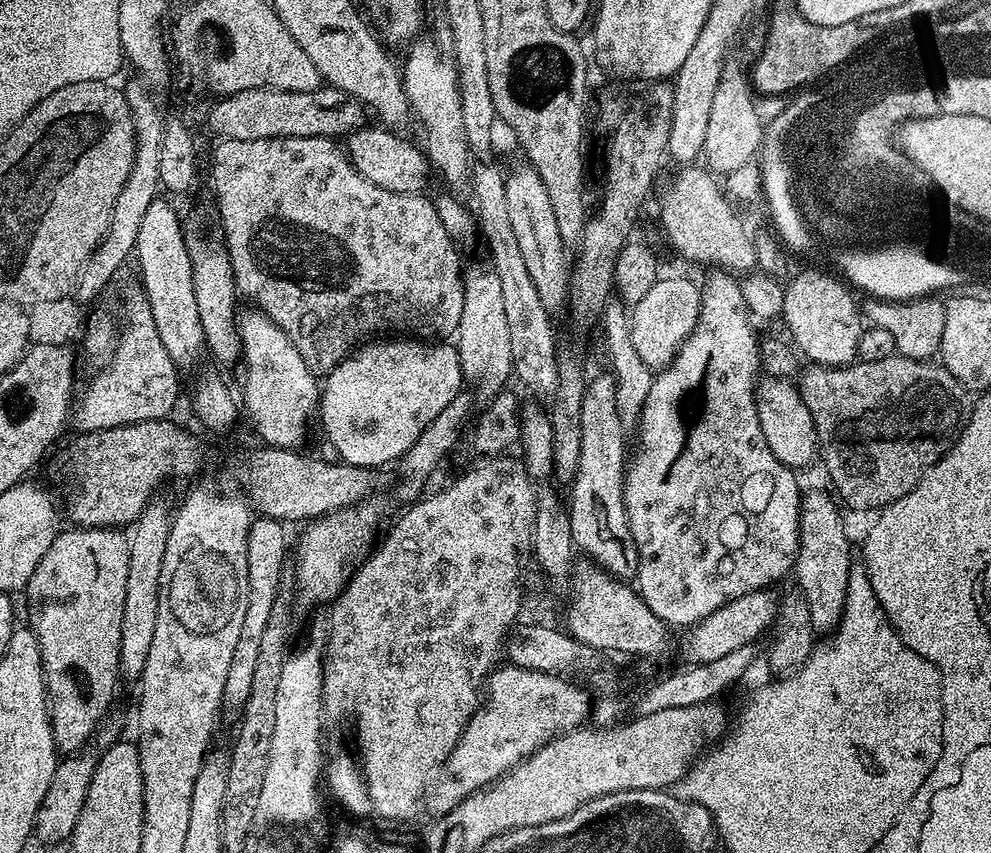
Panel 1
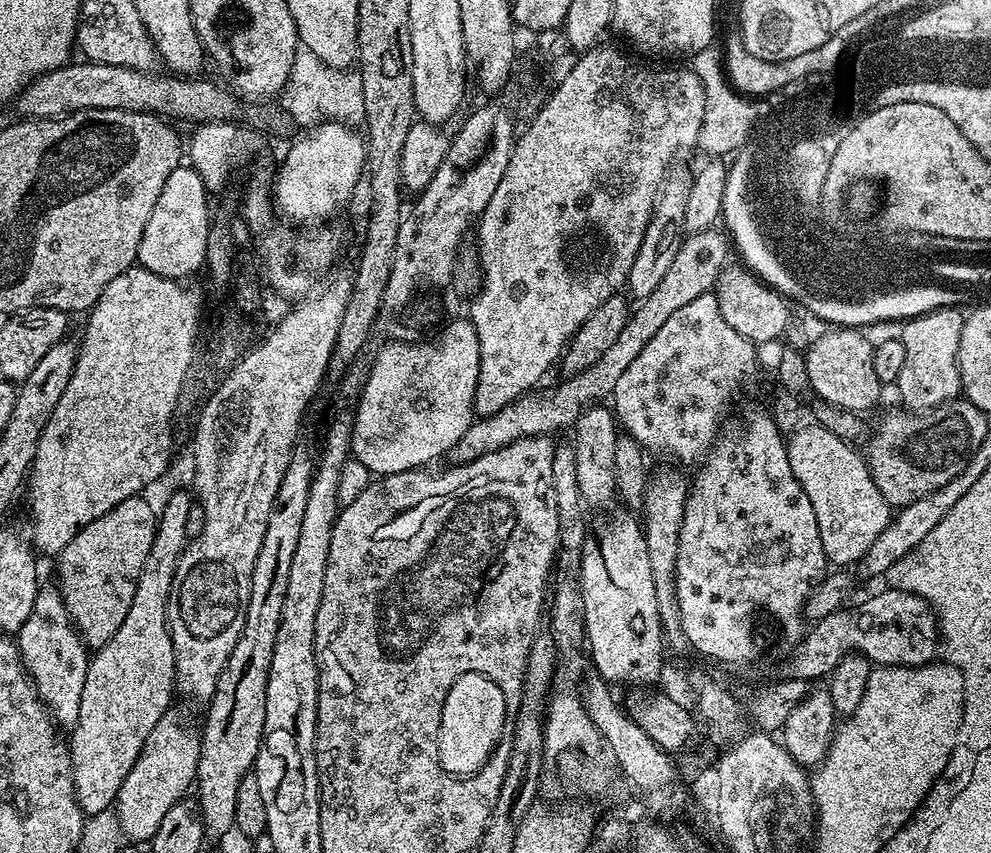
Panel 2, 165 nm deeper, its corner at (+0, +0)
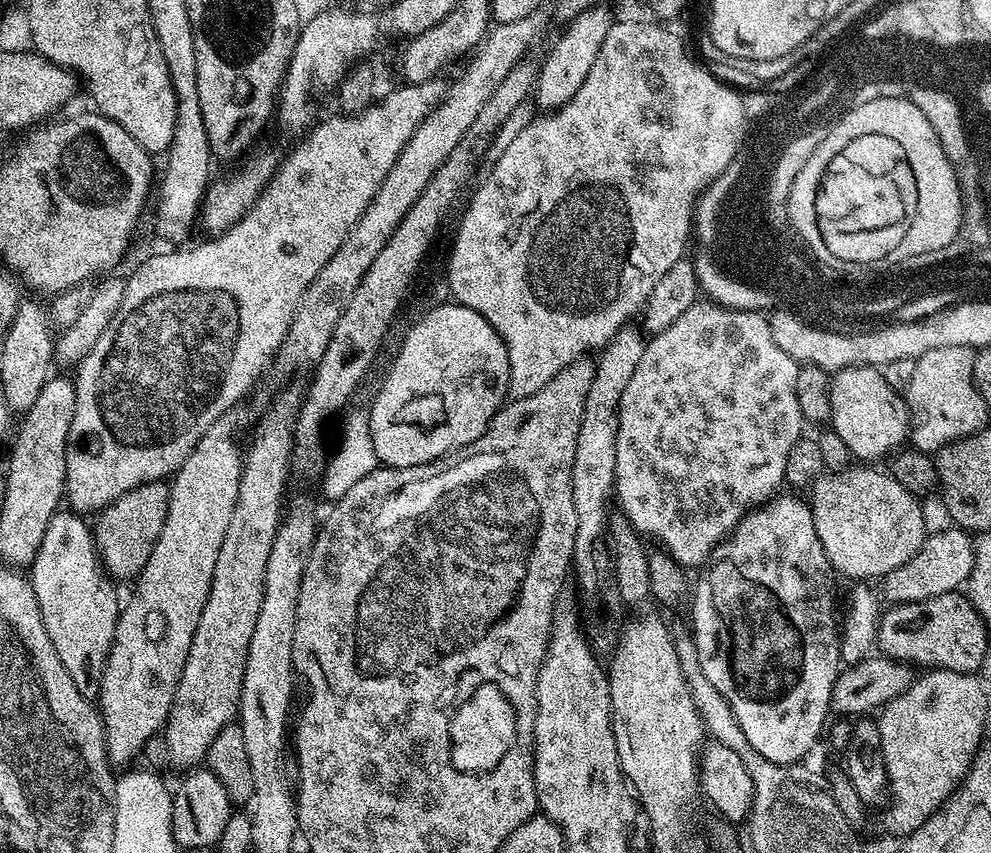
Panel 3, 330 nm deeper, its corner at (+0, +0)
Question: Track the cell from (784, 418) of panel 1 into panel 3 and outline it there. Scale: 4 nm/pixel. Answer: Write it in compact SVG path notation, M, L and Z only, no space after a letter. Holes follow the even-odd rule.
M849 466L840 472L825 471L823 475L817 477L810 485L810 507L812 509L812 517L814 518L814 530L818 530L818 542L822 542L822 550L826 550L826 558L830 562L833 573L849 576L852 582L872 582L877 578L882 578L886 574L890 574L890 570L898 570L898 566L906 566L906 562L910 562L910 558L914 558L914 554L918 554L918 550L922 546L922 542L926 539L926 531L924 532L924 512L920 509L921 502L918 496L906 490L902 483L896 481L888 470L879 472L876 466Z

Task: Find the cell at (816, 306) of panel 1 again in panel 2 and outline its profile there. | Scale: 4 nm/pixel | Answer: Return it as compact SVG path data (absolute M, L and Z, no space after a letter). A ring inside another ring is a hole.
M829 327L822 338L810 345L805 355L809 389L826 402L859 414L867 413L867 408L874 407L882 391L878 374L874 374L874 344L864 334L858 328Z

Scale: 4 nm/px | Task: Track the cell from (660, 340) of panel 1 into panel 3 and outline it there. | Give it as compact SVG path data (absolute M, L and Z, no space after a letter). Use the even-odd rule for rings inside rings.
M697 302L694 306L690 306L690 310L686 310L686 314L682 314L682 318L678 318L678 322L674 322L674 326L666 326L666 330L655 333L645 343L644 353L638 362L638 370L634 370L634 378L630 378L630 382L626 385L626 390L622 390L622 402L618 406L618 442L616 443L616 486L614 489L614 500L615 503L620 503L619 511L631 522L632 529L649 541L651 541L650 539L657 540L660 543L657 545L685 569L691 570L691 568L696 567L696 569L699 569L711 557L712 551L733 532L738 526L738 522L747 512L751 512L752 509L759 508L760 505L768 503L773 496L777 495L786 484L786 464L790 450L793 450L795 444L801 440L802 433L804 432L802 430L806 428L806 421L798 404L798 394L795 393L800 367L801 365L798 361L790 358L790 354L786 354L786 350L782 350L779 348L778 342L774 342L772 332L768 329L767 319L756 310L737 310L735 308L724 308L715 302Z

